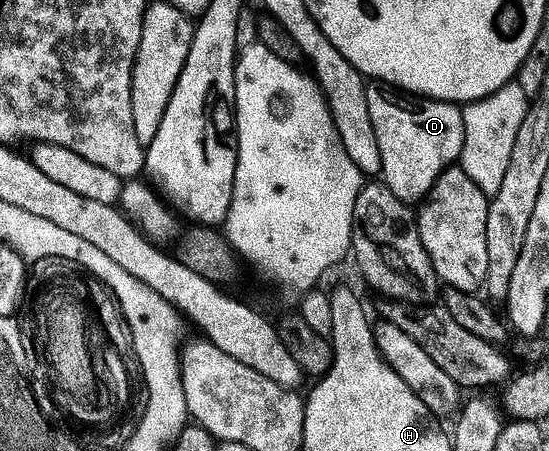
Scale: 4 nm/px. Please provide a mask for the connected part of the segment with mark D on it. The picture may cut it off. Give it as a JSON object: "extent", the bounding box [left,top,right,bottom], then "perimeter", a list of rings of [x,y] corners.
{"extent":[366,83,466,203],"perimeter":[[[372,83],[366,91],[366,107],[370,107],[370,123],[374,123],[374,139],[382,151],[382,181],[398,199],[420,203],[427,198],[446,170],[459,162],[466,143],[466,123],[461,106],[445,101],[431,101],[429,97],[409,95],[383,83]]]}

